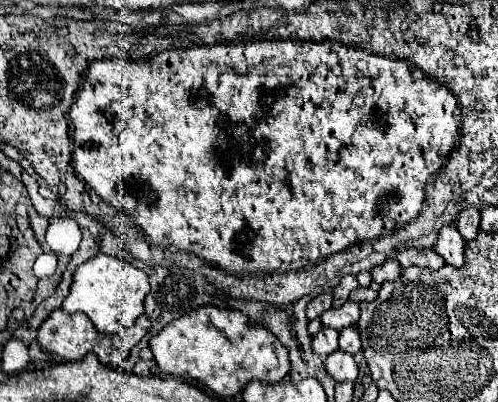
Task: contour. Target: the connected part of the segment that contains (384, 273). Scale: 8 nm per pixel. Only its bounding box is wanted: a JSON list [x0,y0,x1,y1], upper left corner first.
[371,258,401,284]

